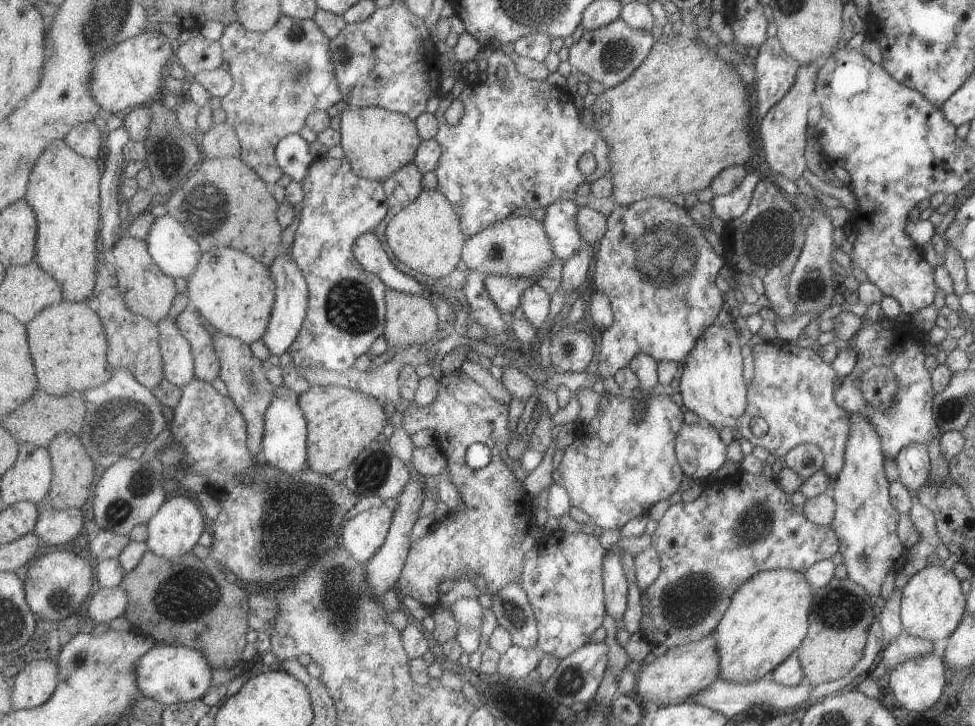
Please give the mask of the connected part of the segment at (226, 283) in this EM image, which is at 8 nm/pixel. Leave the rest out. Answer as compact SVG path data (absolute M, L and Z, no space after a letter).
M234 247L217 248L214 252L202 255L198 269L188 280L188 293L191 306L223 333L241 338L248 344L255 345L267 335L275 311L278 285L271 268L256 260L249 252Z

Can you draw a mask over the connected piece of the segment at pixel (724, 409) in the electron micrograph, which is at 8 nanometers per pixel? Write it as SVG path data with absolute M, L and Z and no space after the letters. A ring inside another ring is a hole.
M716 321L704 329L696 339L694 348L682 361L679 391L684 406L696 413L702 421L710 423L718 430L732 428L733 436L741 440L737 427L740 416L747 407L747 383L742 375L742 339L735 328Z

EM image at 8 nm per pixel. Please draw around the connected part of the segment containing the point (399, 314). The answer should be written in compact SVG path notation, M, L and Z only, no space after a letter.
M389 289L388 346L408 348L412 344L428 344L440 330L438 308L426 296Z

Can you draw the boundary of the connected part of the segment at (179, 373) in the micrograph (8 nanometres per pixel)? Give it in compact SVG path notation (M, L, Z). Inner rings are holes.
M177 318L160 323L161 344L166 360L166 378L180 388L187 387L197 377L195 350L180 330Z

